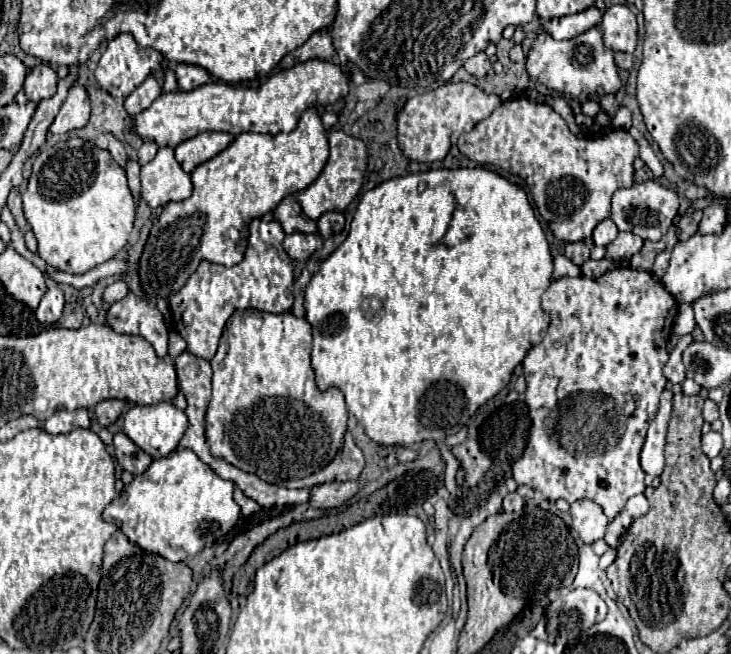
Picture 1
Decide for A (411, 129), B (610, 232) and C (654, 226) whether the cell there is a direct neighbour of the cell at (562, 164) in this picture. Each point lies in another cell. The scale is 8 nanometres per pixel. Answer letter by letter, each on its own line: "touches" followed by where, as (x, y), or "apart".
A: touches (474, 125)
B: touches (596, 225)
C: touches (612, 196)

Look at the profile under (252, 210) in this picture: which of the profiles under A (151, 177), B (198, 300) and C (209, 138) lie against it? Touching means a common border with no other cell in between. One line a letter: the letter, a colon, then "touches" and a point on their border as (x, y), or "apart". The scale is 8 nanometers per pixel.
A: touches (182, 199)
B: touches (219, 263)
C: touches (213, 157)

